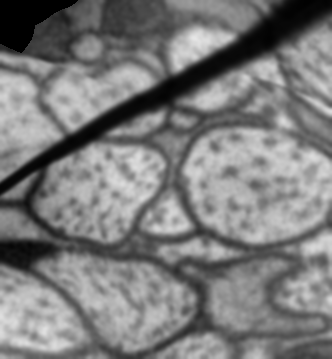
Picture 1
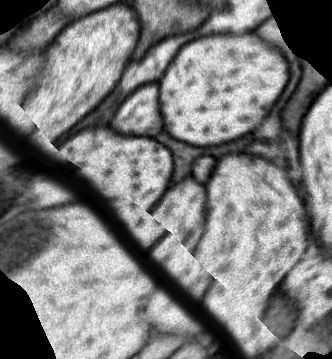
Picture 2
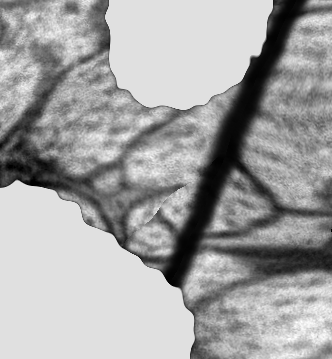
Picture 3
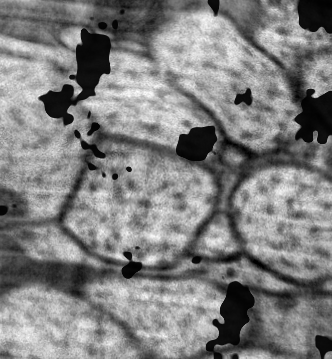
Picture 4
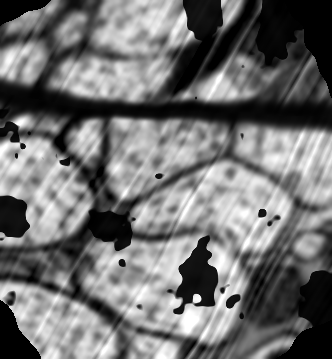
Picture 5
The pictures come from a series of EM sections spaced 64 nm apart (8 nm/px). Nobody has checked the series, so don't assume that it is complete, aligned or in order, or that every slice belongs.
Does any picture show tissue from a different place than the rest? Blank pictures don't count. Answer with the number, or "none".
none

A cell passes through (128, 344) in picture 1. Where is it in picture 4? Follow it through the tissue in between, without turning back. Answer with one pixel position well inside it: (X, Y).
(171, 317)

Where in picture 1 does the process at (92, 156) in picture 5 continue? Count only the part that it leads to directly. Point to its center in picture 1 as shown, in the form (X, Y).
(164, 217)

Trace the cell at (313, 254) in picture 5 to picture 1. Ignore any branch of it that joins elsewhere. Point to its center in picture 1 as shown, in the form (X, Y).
(86, 47)

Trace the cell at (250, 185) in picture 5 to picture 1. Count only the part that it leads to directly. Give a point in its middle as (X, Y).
(95, 108)

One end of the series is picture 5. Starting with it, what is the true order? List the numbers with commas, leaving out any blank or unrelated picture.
5, 4, 3, 2, 1

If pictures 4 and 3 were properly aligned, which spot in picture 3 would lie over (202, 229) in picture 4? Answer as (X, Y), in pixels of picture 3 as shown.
(166, 228)

